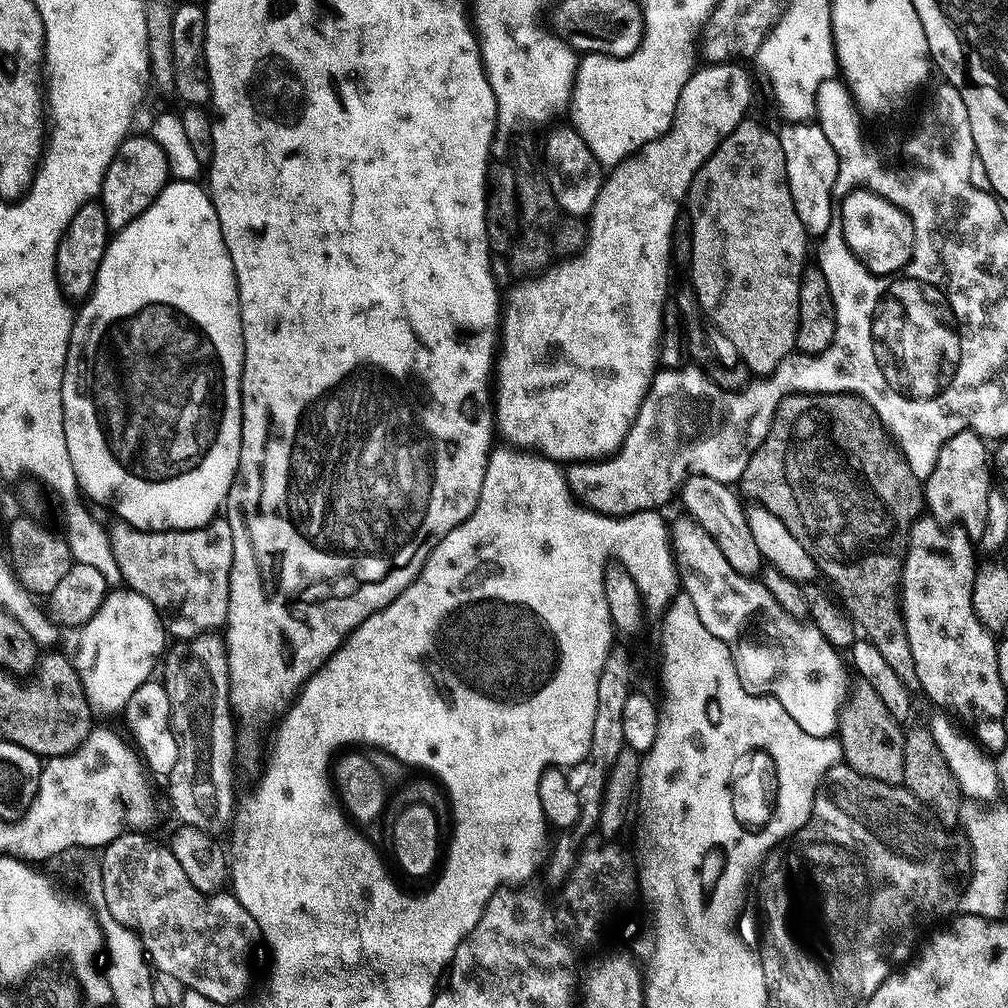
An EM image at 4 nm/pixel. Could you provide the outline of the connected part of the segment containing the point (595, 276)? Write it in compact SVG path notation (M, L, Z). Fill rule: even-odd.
M729 62L726 64L705 63L703 66L697 67L686 82L686 86L682 86L682 94L678 98L678 106L676 107L676 117L672 119L672 129L670 129L665 136L660 137L660 139L652 140L645 148L641 148L640 151L635 152L633 156L628 157L627 160L621 160L615 168L607 173L606 179L601 183L600 193L596 199L596 205L593 206L591 213L586 220L588 226L588 241L584 244L584 250L576 253L575 256L561 259L559 261L561 264L559 264L559 262L553 263L547 270L533 275L531 278L524 278L519 282L516 282L520 284L513 283L511 287L507 289L509 292L506 292L506 299L502 304L502 319L498 329L498 355L494 361L494 428L498 433L499 439L500 436L504 439L501 441L503 441L505 445L519 448L521 450L535 450L539 455L546 456L548 459L557 462L591 462L593 460L607 458L611 456L613 452L620 451L620 446L625 438L627 438L632 423L635 422L635 416L638 414L639 408L642 406L642 402L647 396L648 388L651 386L652 379L655 378L658 371L658 365L660 364L660 350L662 347L662 337L664 335L664 313L666 311L664 299L668 296L668 267L673 267L674 264L672 259L672 231L676 228L677 216L681 215L682 201L687 197L688 188L692 185L692 180L698 174L698 170L701 166L710 158L710 154L714 154L716 147L719 146L749 115L748 103L752 100L752 80L748 77L748 72L744 67L745 65L740 62Z

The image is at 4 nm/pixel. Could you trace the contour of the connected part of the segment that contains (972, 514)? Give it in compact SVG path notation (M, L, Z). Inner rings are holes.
M965 430L954 434L954 438L942 446L932 473L922 484L931 515L941 523L963 528L964 533L973 538L978 538L986 530L988 499L994 490L994 472L990 467L990 448L987 446L985 437L978 432Z

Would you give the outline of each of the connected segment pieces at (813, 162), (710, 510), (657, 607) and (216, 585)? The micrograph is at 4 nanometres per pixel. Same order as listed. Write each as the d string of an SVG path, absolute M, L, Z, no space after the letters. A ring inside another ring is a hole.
M788 122L783 126L785 128L779 129L778 135L782 152L786 154L786 174L790 182L790 194L794 198L794 210L798 210L798 218L802 218L802 226L809 234L823 237L834 224L832 191L838 188L842 176L840 157L834 146L830 146L830 138L822 134L819 123Z
M689 475L680 486L678 500L684 503L683 511L693 520L699 520L704 529L712 535L712 539L718 542L734 570L738 570L744 576L755 577L762 568L758 542L754 542L754 534L750 532L745 505L743 503L740 505L741 497L735 491L734 493L731 491L733 489L729 485L715 481L714 478Z
M652 509L621 516L624 522L630 522L624 526L624 538L608 540L610 544L604 554L608 563L615 559L634 578L645 606L645 613L651 619L654 617L657 620L667 613L682 590L682 574L672 551L670 526L662 515L664 514L661 511Z
M217 518L202 528L187 528L181 532L143 532L131 528L125 520L117 519L116 524L107 525L110 546L113 547L114 561L118 576L133 592L142 594L156 608L164 621L164 630L169 637L177 636L181 642L196 639L205 632L216 632L225 627L230 606L230 574L234 558L234 534L226 518Z

